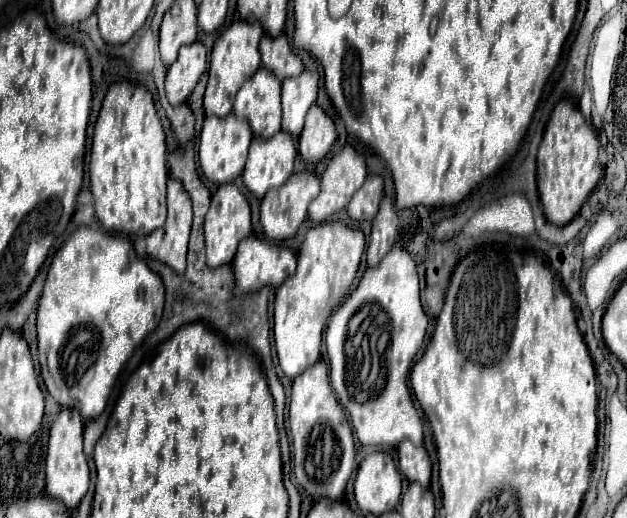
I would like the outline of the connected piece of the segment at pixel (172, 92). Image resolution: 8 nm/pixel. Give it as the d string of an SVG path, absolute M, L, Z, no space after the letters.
M195 41L193 45L181 47L177 61L169 67L167 79L165 79L165 91L171 105L185 103L195 89L199 77L207 69L207 53L201 41Z

